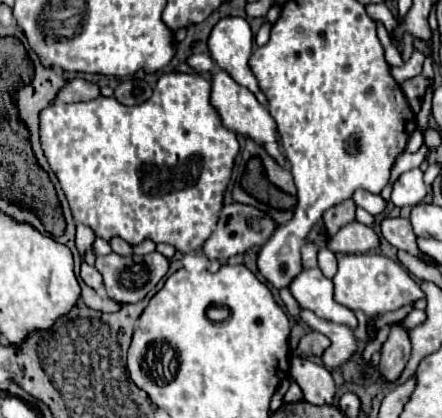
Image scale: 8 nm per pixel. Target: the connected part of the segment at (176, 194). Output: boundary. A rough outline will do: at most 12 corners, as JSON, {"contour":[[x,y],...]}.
{"contour":[[200,74],[54,102],[44,154],[98,238],[202,248],[238,140]]}

